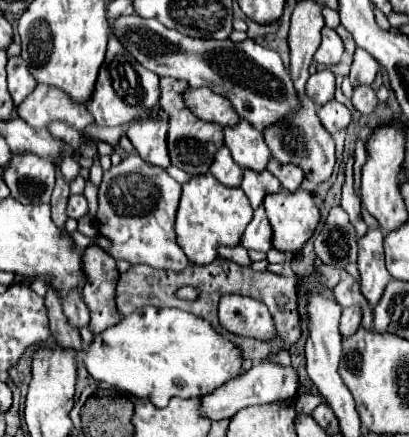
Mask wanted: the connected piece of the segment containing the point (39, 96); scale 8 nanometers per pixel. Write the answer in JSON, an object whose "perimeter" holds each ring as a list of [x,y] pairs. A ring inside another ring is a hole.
{"perimeter":[[[38,85],[16,111],[32,127],[46,127],[50,121],[62,119],[82,131],[94,123],[86,105],[72,101],[66,93],[48,85]]]}

